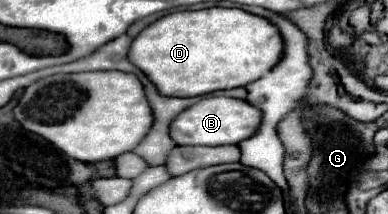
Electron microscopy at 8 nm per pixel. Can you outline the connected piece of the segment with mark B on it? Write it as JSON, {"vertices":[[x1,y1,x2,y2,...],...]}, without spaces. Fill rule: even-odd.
{"vertices":[[203,97,195,105,183,109,171,125,169,135,175,145,237,145,239,141,251,137,261,123,261,111,243,99,231,97]]}

